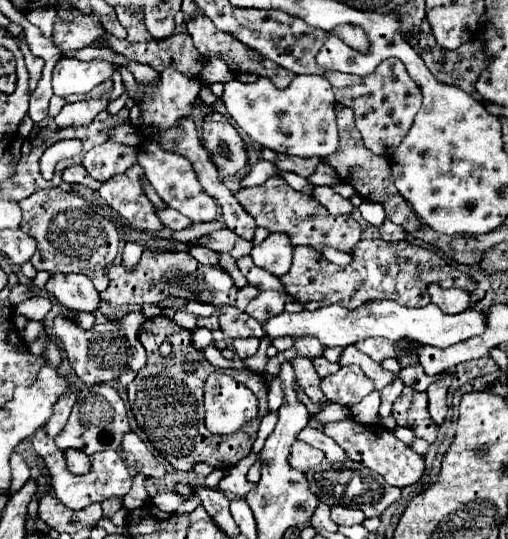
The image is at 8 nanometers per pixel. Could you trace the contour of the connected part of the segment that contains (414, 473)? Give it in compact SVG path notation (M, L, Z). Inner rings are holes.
M336 421L336 423L326 423L324 433L332 437L352 461L362 463L364 467L380 473L390 485L408 487L408 485L418 483L424 475L424 457L418 455L410 445L400 441L392 431L380 425L362 425L356 421Z

